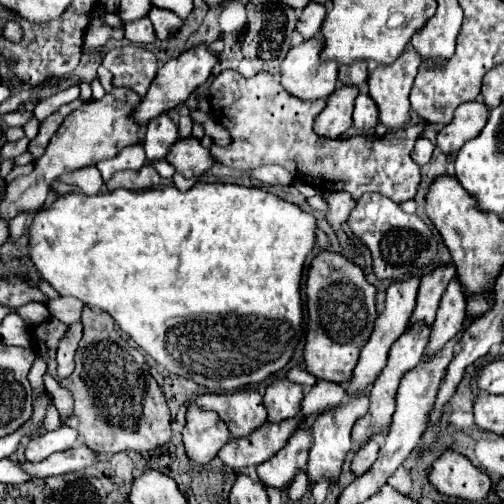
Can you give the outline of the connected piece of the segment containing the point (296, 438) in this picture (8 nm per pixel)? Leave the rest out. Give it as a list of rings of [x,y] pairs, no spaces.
[[[304,418],[304,428],[300,428],[300,432],[292,432],[292,440],[288,440],[288,444],[280,452],[276,452],[272,460],[268,460],[268,464],[256,466],[258,478],[266,486],[276,488],[286,486],[296,476],[298,468],[308,462],[310,444],[312,444],[312,432],[308,420]]]

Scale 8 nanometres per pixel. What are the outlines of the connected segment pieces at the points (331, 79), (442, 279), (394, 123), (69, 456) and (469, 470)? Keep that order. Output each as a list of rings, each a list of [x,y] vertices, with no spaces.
[[[312,38],[302,42],[300,46],[294,46],[288,50],[288,54],[282,60],[282,80],[280,84],[292,94],[302,100],[318,100],[328,98],[336,88],[336,76],[338,76],[338,64],[334,60],[328,60],[324,64],[320,60],[320,48],[324,48],[320,38]]]
[[[442,264],[438,268],[434,268],[432,272],[428,272],[422,282],[420,282],[420,290],[418,290],[418,300],[416,300],[416,308],[412,314],[410,324],[414,322],[424,322],[424,324],[432,324],[440,298],[448,286],[448,282],[456,276],[456,268],[454,264]]]
[[[406,48],[396,64],[388,64],[388,68],[378,64],[368,76],[368,94],[380,110],[380,122],[390,130],[402,128],[410,118],[408,94],[420,60],[414,48]]]
[[[76,444],[70,450],[48,456],[48,460],[42,460],[40,464],[32,464],[32,462],[16,462],[16,464],[32,478],[46,478],[46,476],[66,474],[66,472],[74,472],[74,470],[84,470],[84,468],[96,464],[96,454],[88,446]]]
[[[444,450],[428,470],[430,484],[446,496],[478,500],[490,490],[490,478],[480,472],[466,456]]]

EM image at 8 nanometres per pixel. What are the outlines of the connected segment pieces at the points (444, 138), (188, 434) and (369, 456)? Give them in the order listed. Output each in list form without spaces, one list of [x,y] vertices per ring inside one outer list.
[[[474,100],[468,104],[460,104],[460,108],[456,108],[454,112],[452,122],[438,132],[438,146],[446,154],[458,152],[466,140],[476,138],[482,132],[486,120],[488,106],[484,102]]]
[[[190,402],[182,436],[188,458],[196,464],[208,464],[228,442],[230,432],[228,426],[216,416],[216,412],[208,412],[196,402]]]
[[[368,442],[368,444],[364,444],[364,448],[360,448],[358,452],[356,452],[356,456],[354,456],[354,460],[352,460],[352,472],[356,474],[356,476],[360,476],[360,474],[364,474],[372,464],[374,464],[374,460],[376,460],[376,456],[378,456],[378,444],[376,442]]]

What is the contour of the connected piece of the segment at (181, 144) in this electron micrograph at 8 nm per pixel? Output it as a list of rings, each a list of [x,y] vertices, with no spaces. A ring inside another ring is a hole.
[[[180,138],[176,144],[172,144],[172,152],[168,152],[166,162],[176,168],[186,178],[202,176],[212,166],[210,152],[200,144],[196,138]]]

